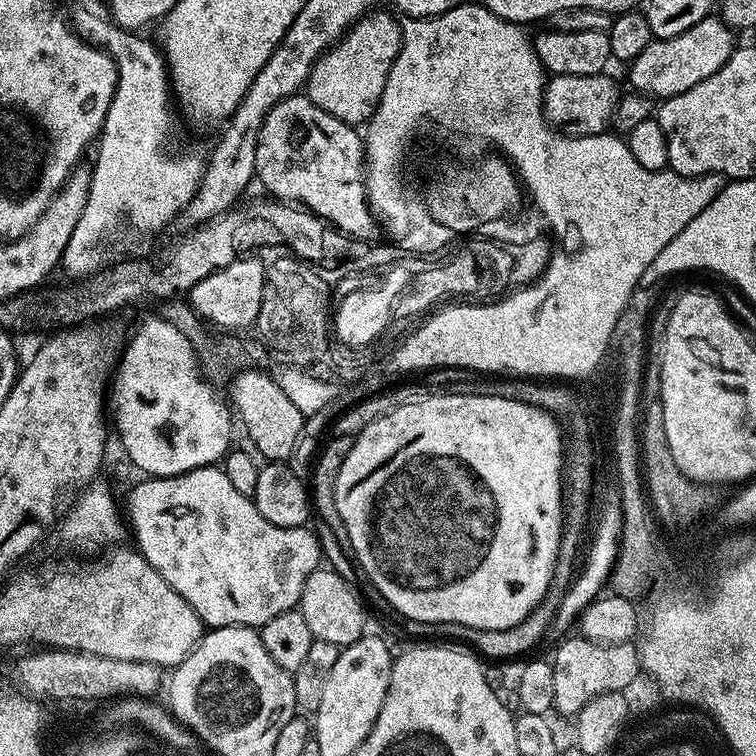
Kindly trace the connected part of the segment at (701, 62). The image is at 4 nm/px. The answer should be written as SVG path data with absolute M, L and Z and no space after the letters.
M713 14L698 22L698 26L690 26L690 30L674 38L653 39L652 43L646 46L646 50L642 50L642 54L638 54L638 58L631 61L629 68L632 69L628 72L631 87L653 98L667 98L690 90L690 86L698 86L698 82L722 70L725 62L732 59L732 35L733 29L725 24L719 15Z

